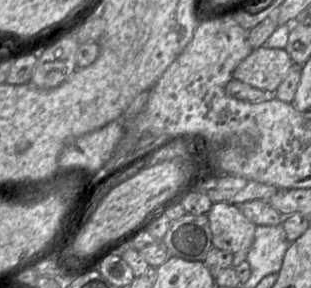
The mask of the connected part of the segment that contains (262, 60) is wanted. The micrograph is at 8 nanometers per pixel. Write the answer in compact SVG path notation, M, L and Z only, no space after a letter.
M260 46L239 63L233 78L274 94L284 80L293 61L285 49Z

